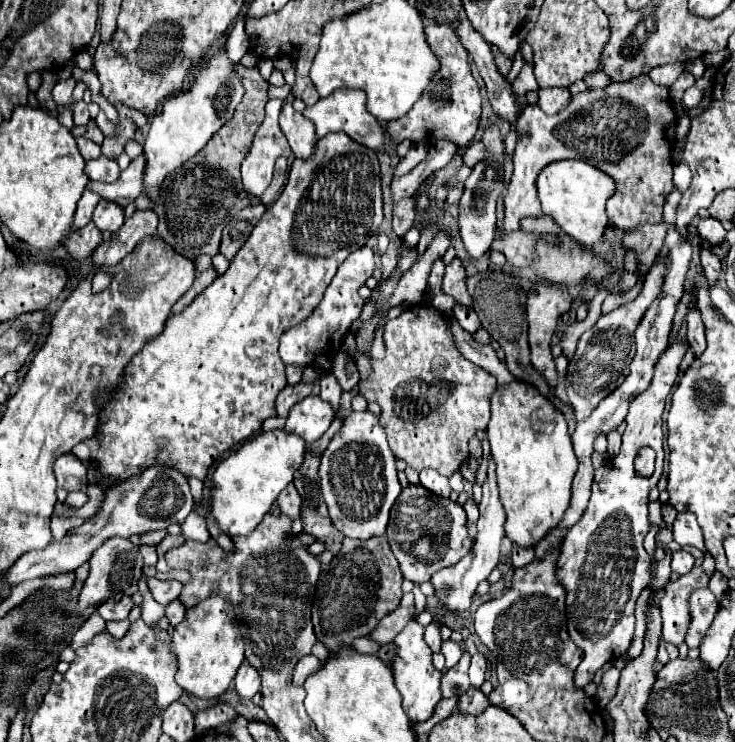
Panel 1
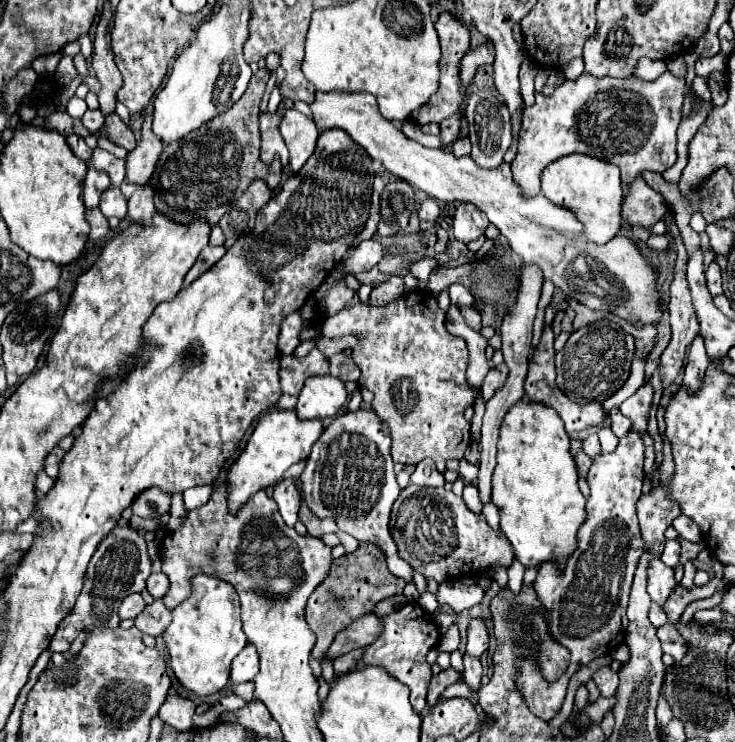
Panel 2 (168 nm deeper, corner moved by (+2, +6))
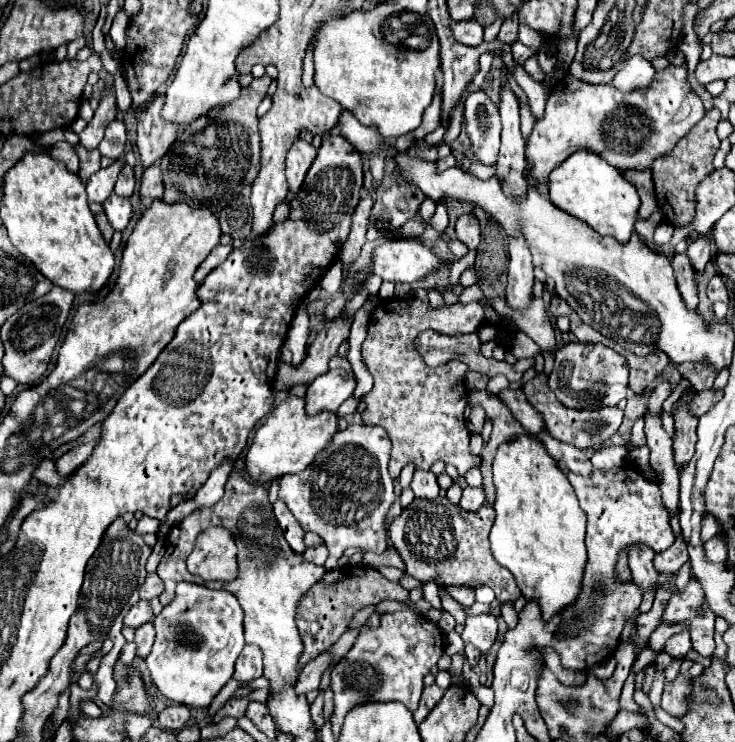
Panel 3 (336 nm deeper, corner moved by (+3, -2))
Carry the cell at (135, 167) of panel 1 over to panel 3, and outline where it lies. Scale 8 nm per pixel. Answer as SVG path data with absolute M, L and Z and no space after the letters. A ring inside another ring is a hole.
M158 94L138 118L136 146L144 168L150 168L152 164L156 164L176 140L178 126L162 122L160 118L162 104L164 104L164 94Z

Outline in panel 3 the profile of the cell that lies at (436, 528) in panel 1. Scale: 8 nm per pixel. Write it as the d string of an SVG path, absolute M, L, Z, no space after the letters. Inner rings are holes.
M416 498L408 508L402 510L390 524L388 536L392 546L398 550L406 564L406 572L420 582L440 582L442 586L490 586L500 602L516 600L520 588L514 576L496 564L488 534L494 522L494 510L482 506L478 512L466 512L448 498L420 500Z

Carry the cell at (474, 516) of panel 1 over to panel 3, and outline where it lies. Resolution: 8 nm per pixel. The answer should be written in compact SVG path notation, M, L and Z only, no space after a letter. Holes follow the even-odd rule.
M466 486L464 492L462 492L460 506L462 506L464 510L476 512L476 510L480 510L480 508L484 506L484 500L486 500L486 496L484 496L484 488L470 488L470 486Z

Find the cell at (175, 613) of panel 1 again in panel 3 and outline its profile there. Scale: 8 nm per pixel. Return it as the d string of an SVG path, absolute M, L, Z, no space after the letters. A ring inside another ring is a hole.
M152 622L142 624L140 628L136 628L136 646L138 646L138 656L148 656L148 652L152 650L154 644L154 628Z

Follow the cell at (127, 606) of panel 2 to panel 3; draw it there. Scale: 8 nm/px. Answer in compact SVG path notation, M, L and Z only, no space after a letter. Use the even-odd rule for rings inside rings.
M140 600L138 604L134 604L134 606L130 608L130 612L128 612L126 618L124 618L124 624L130 626L130 628L138 628L138 626L150 622L152 616L154 616L154 614L152 614L150 604L148 604L146 600Z

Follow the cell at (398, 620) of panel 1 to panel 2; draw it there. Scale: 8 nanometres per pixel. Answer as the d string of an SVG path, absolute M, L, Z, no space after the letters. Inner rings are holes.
M369 614L369 616L361 616L357 618L353 624L349 624L345 630L341 630L333 644L329 646L327 654L323 656L329 658L329 660L335 660L355 648L365 648L369 646L377 636L381 634L381 618L375 616L375 614Z

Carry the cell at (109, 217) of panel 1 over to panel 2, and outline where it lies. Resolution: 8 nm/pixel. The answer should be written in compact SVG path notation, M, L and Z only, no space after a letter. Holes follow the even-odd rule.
M109 186L103 194L101 194L101 204L99 204L101 212L111 218L119 218L123 220L127 214L127 198L121 194L121 190L117 186Z

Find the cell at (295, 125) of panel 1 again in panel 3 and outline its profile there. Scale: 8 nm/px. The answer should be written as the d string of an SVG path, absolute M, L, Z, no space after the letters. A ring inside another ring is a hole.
M298 138L290 146L290 150L286 152L286 178L288 178L290 192L294 192L294 194L298 192L314 158L316 158L316 148L308 140Z

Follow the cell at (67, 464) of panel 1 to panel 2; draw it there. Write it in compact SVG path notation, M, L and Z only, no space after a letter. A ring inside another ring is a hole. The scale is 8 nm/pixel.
M57 446L53 452L49 452L49 456L45 458L45 472L47 472L47 476L49 478L57 478L57 474L59 474L59 464L61 464L61 460L63 460L63 456L65 456L65 452Z

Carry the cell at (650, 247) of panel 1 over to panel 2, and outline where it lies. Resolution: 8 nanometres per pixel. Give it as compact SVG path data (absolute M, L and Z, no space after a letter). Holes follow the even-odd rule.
M637 176L629 186L629 194L625 198L625 208L623 208L625 222L631 226L637 224L649 228L655 222L659 222L665 212L667 212L665 200L661 200L659 192L653 192L653 188L649 188L645 180Z

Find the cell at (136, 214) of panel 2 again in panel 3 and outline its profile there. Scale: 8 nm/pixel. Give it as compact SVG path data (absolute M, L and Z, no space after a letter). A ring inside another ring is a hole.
M154 164L144 170L144 176L140 180L140 204L148 208L156 198L162 198L162 190L164 190L162 174L158 164Z

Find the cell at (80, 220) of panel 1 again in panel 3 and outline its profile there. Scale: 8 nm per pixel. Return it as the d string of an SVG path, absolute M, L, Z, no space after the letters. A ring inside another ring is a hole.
M116 160L112 166L102 168L96 174L90 176L90 180L86 182L86 190L88 190L88 200L90 202L104 202L112 194L116 176L118 176L122 166L124 166L124 162Z

